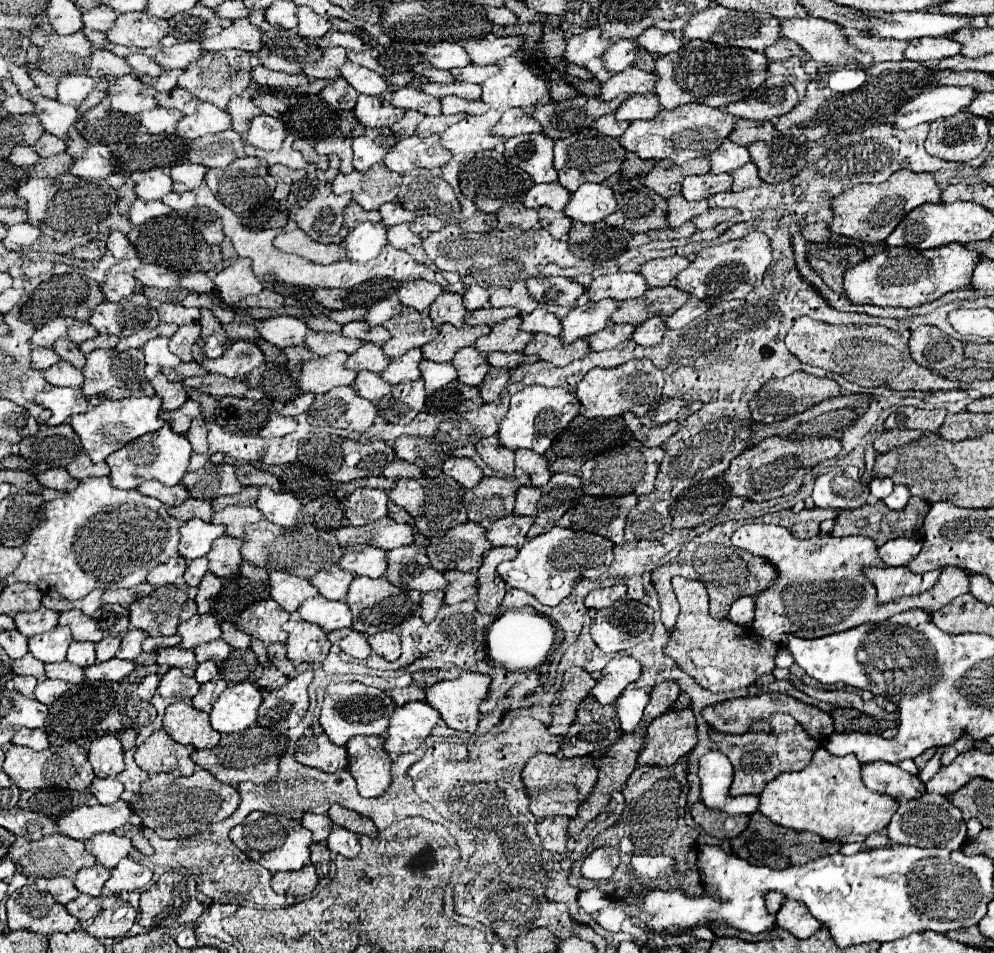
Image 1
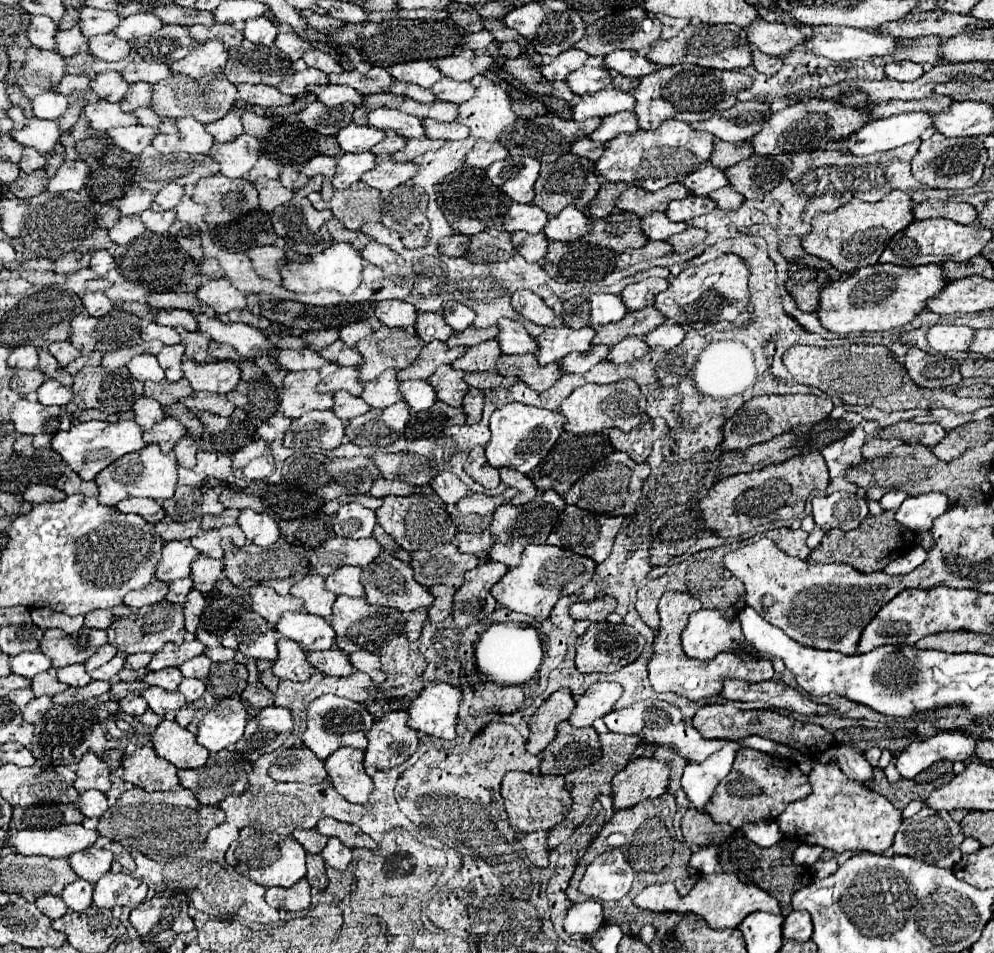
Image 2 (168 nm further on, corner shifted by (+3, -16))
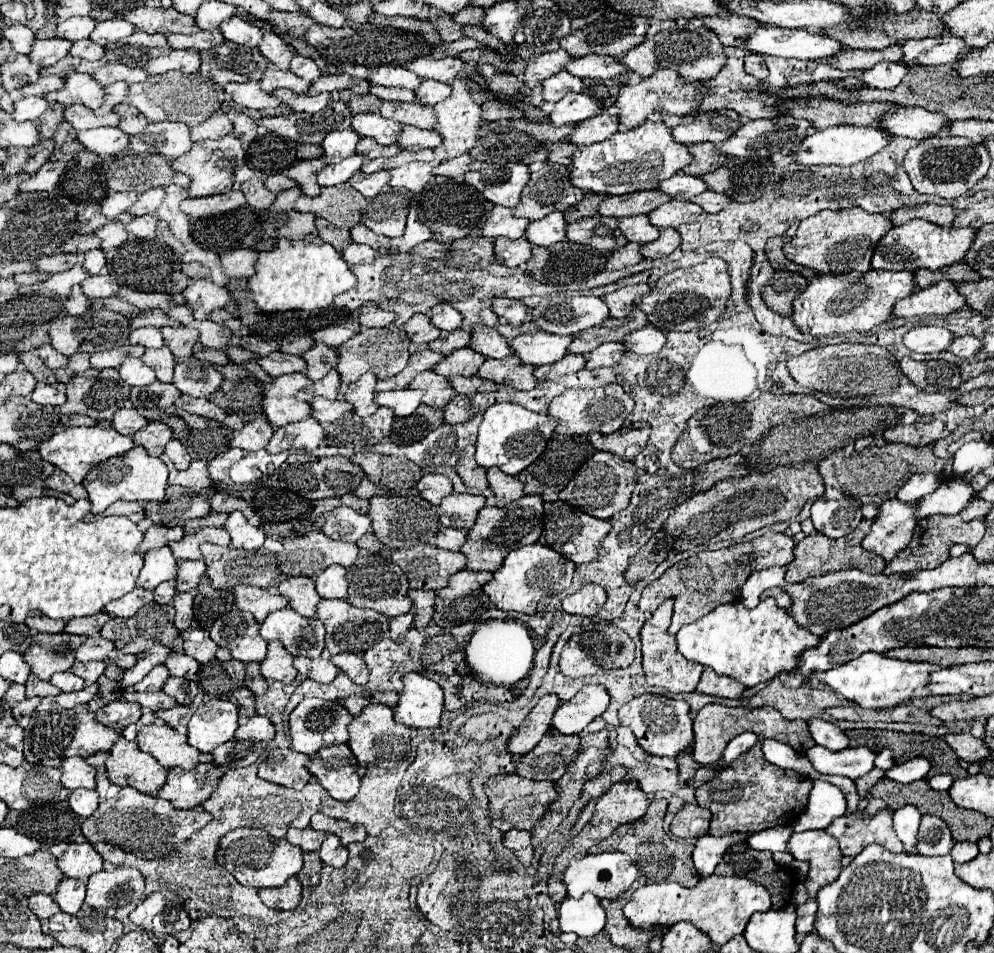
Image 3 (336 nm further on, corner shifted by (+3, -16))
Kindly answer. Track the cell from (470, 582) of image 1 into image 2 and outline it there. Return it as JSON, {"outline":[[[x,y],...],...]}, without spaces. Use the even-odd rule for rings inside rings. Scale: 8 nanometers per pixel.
{"outline":[[[432,586],[430,588],[430,594],[436,598],[434,604],[428,608],[430,622],[442,622],[444,618],[452,616],[454,592],[456,592],[456,588],[450,588],[450,586]]]}

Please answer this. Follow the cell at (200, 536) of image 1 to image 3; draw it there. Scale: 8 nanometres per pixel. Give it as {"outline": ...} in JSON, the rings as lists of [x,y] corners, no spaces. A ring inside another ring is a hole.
{"outline":[[[168,546],[148,550],[144,554],[144,568],[138,576],[138,586],[154,590],[164,580],[174,580],[176,576],[176,558]]]}

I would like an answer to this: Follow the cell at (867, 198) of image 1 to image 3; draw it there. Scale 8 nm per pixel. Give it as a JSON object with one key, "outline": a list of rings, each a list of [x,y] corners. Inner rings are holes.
{"outline":[[[862,208],[850,210],[822,210],[800,222],[796,234],[786,240],[782,248],[786,258],[810,268],[818,274],[846,274],[846,272],[866,272],[870,268],[872,252],[876,242],[892,228],[890,220],[882,214],[870,214]]]}

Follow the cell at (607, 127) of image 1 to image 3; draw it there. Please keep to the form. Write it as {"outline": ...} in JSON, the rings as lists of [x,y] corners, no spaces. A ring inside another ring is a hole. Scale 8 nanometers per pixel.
{"outline":[[[558,142],[558,144],[550,144],[548,150],[548,164],[562,164],[562,166],[570,166],[572,164],[572,154],[576,152],[578,146],[568,144],[568,142]]]}

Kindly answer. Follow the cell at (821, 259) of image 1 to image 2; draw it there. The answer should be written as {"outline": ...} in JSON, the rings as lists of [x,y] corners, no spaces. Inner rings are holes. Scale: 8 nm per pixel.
{"outline":[[[804,266],[798,272],[794,270],[790,274],[790,278],[786,280],[786,288],[794,296],[798,308],[802,308],[804,312],[816,312],[818,310],[818,292],[830,282],[832,280],[824,270]]]}

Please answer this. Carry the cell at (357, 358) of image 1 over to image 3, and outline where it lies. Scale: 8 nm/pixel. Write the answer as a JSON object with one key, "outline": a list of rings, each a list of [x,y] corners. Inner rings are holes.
{"outline":[[[330,370],[322,380],[318,380],[318,382],[310,382],[304,390],[308,390],[310,394],[314,392],[314,394],[318,394],[318,396],[324,396],[324,398],[328,398],[328,400],[336,400],[338,398],[338,388],[340,388],[340,376],[338,376],[338,372],[336,370]]]}

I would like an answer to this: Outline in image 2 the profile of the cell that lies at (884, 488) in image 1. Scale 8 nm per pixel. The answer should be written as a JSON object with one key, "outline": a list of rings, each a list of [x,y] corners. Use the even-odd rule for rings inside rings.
{"outline":[[[890,490],[880,498],[880,506],[882,506],[882,510],[896,510],[904,502],[904,498],[906,498],[906,492]]]}

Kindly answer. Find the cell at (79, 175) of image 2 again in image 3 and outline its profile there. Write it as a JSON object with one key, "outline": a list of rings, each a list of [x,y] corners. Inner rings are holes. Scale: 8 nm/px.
{"outline":[[[46,162],[34,176],[24,180],[18,190],[20,192],[52,192],[64,174],[62,162]]]}

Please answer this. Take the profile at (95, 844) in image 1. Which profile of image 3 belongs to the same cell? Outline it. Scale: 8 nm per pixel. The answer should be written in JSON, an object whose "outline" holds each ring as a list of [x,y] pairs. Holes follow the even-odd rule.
{"outline":[[[72,842],[68,850],[58,858],[58,868],[62,870],[64,876],[86,882],[90,874],[102,870],[102,856],[98,856],[90,842],[82,844]]]}

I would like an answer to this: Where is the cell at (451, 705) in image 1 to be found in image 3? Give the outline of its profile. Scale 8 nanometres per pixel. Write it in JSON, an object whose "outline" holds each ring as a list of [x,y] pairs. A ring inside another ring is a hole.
{"outline":[[[418,672],[402,676],[402,682],[404,688],[398,692],[400,700],[394,706],[394,720],[410,728],[436,728],[444,708],[442,688]]]}

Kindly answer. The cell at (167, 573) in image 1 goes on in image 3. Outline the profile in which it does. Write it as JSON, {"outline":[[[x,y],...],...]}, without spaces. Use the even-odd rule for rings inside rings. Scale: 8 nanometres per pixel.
{"outline":[[[134,588],[134,592],[118,598],[118,600],[112,600],[110,604],[106,604],[104,612],[110,614],[110,616],[118,616],[118,618],[130,618],[134,616],[144,604],[150,604],[154,598],[154,594],[150,590],[144,590],[144,588]]]}

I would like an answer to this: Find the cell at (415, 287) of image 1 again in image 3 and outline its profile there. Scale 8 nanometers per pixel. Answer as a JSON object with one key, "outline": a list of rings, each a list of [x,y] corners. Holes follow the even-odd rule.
{"outline":[[[364,302],[360,308],[358,322],[360,322],[360,326],[366,326],[366,328],[382,328],[382,326],[390,326],[394,322],[394,314],[378,308],[374,302]]]}

